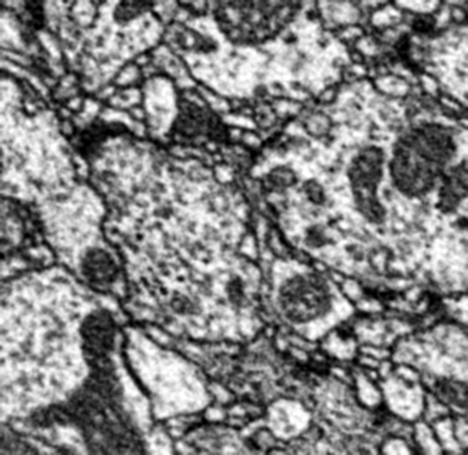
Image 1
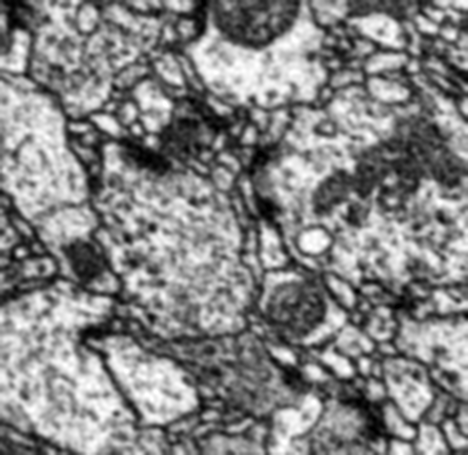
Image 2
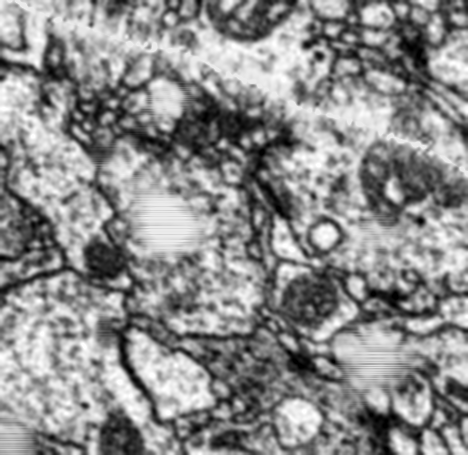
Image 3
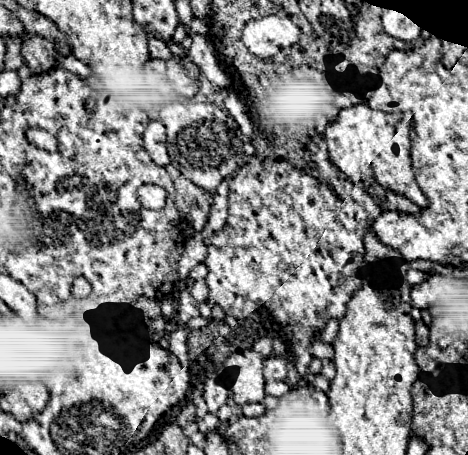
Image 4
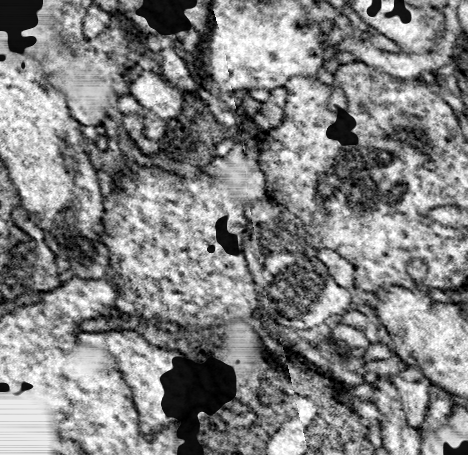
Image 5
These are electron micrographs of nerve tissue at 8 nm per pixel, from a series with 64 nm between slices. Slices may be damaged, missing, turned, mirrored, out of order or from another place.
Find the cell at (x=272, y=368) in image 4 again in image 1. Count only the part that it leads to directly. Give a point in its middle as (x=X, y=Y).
(x=127, y=98)

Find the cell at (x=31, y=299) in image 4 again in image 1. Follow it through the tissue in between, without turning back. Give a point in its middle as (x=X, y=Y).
(x=389, y=84)

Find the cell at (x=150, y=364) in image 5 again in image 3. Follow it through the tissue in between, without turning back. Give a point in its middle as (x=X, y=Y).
(x=173, y=380)

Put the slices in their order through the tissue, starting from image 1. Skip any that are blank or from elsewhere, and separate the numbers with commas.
1, 3, 2, 4, 5

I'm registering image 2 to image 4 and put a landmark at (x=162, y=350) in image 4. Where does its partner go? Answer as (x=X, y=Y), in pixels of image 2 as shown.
(x=232, y=109)

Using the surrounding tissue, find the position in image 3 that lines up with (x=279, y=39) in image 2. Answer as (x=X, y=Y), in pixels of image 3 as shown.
(x=276, y=27)

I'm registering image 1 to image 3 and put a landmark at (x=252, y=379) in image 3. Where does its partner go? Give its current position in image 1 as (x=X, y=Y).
(x=245, y=377)

